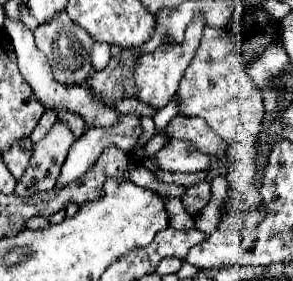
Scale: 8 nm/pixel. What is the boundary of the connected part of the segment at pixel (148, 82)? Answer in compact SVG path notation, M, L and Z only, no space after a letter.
M195 17L187 27L185 39L183 39L181 45L171 45L167 49L157 49L155 53L145 53L137 59L135 71L133 71L133 81L135 81L135 97L139 101L143 101L143 103L147 103L155 109L163 109L173 99L187 65L195 57L195 51L199 47L201 37L203 37L203 27L205 27L203 17Z

